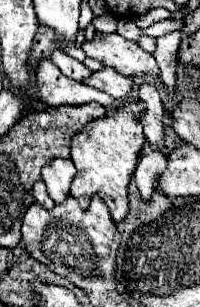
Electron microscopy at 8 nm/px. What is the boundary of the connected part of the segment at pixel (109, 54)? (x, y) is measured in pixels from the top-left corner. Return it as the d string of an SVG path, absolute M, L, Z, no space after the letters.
M120 34L94 36L82 42L86 56L100 60L104 66L118 70L124 76L158 76L158 66L152 54L144 52L134 40L126 40Z

